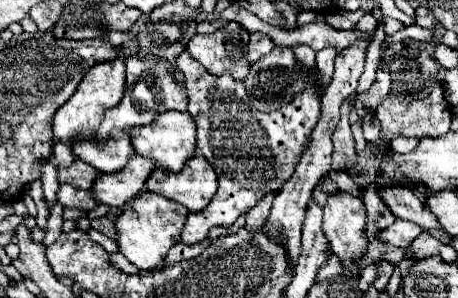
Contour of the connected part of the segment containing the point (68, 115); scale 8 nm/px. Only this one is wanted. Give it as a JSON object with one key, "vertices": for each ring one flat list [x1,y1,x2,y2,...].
{"vertices":[[106,61,106,63,98,63,94,65,84,79,80,81,76,93,56,111,54,115,54,135,58,141,62,143,72,143,74,135,94,135,104,119,104,111,114,107,116,103,120,103,122,95,124,95,124,81,126,81,126,65,124,61]]}

